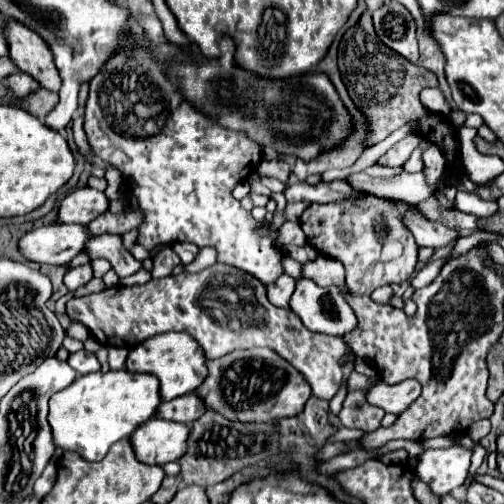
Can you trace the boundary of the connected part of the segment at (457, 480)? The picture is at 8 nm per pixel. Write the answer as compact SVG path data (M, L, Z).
M462 446L426 450L418 458L416 474L430 486L436 496L444 496L464 484L470 468L470 456L472 452Z

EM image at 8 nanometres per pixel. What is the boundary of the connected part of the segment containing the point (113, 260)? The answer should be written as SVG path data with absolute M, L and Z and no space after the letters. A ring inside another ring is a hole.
M102 234L92 238L88 248L84 248L82 252L88 254L90 260L96 260L96 258L108 260L112 264L112 270L120 278L126 278L142 268L142 264L124 248L122 236L116 236L116 234Z

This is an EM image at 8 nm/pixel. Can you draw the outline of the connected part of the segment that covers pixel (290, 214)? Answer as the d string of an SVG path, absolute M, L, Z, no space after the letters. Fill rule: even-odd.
M296 202L296 204L288 204L288 206L286 206L286 212L284 212L286 220L294 220L294 222L298 222L306 206L310 206L310 202Z

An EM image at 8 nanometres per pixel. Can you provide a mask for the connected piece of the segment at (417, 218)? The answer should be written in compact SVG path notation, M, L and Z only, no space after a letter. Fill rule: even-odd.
M416 206L408 208L408 212L402 216L404 226L410 228L414 240L418 246L430 246L430 248L438 248L438 246L446 246L452 240L458 240L458 232L454 228L442 226L440 222L428 220L422 212L418 212Z

